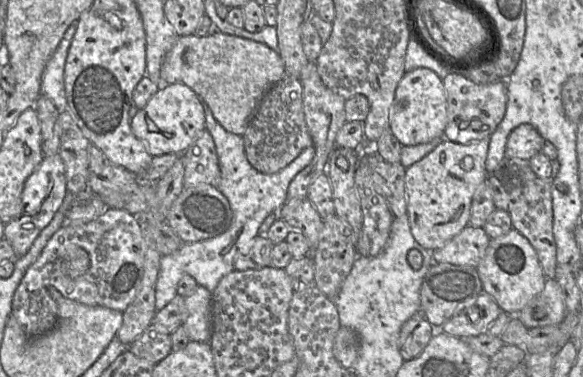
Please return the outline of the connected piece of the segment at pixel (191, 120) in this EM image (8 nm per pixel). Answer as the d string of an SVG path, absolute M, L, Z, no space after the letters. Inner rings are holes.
M163 84L143 108L137 109L130 119L130 127L152 157L164 154L182 155L200 133L206 130L204 108L197 94L185 84Z

